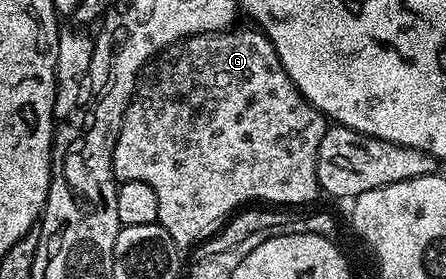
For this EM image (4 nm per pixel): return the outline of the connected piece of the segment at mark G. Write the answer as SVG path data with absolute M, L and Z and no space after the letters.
M226 30L189 36L186 40L180 40L160 53L151 64L154 72L146 71L144 73L143 79L136 86L132 100L125 107L125 117L115 142L114 176L118 181L147 182L147 186L151 186L151 190L155 190L155 198L159 198L158 221L167 230L167 234L171 234L173 243L181 250L185 250L188 244L197 246L216 236L225 227L230 217L250 202L264 202L269 206L293 206L289 204L309 204L316 196L319 196L317 155L319 154L319 142L323 142L323 134L327 127L327 117L315 106L311 106L311 102L307 102L307 98L303 98L303 94L295 86L295 82L291 82L287 70L283 70L283 66L279 62L279 54L275 54L273 43L266 38L264 32L260 30L237 31Z

